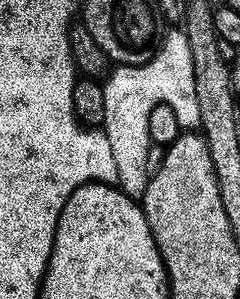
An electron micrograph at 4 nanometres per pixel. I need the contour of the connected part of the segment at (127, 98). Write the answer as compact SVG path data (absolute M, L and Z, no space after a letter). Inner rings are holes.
M183 28L168 29L168 38L146 63L141 65L116 65L103 82L106 95L106 115L102 132L110 139L110 152L114 154L114 164L118 167L116 185L126 196L143 198L150 168L147 153L153 146L150 139L150 111L156 105L179 106L187 99L187 91L194 83L194 63L190 59L188 34Z

